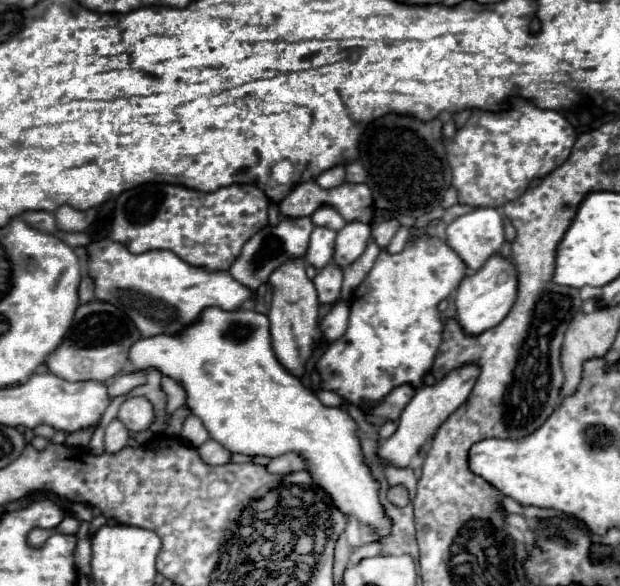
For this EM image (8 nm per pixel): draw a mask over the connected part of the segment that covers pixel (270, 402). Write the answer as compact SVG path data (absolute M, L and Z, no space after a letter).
M210 307L200 315L198 323L186 327L176 337L156 335L136 341L130 349L130 363L134 369L156 367L160 373L178 381L188 393L186 405L196 417L202 419L210 437L230 453L244 453L250 457L278 457L284 453L298 453L306 461L314 483L330 495L336 509L356 519L360 525L370 527L376 537L388 537L392 531L392 519L386 515L384 505L380 503L380 483L372 475L372 469L366 465L362 455L356 421L348 415L346 409L322 405L320 399L300 383L298 377L288 373L278 363L270 345L268 327L268 317L262 313L244 309L230 313L218 307Z

